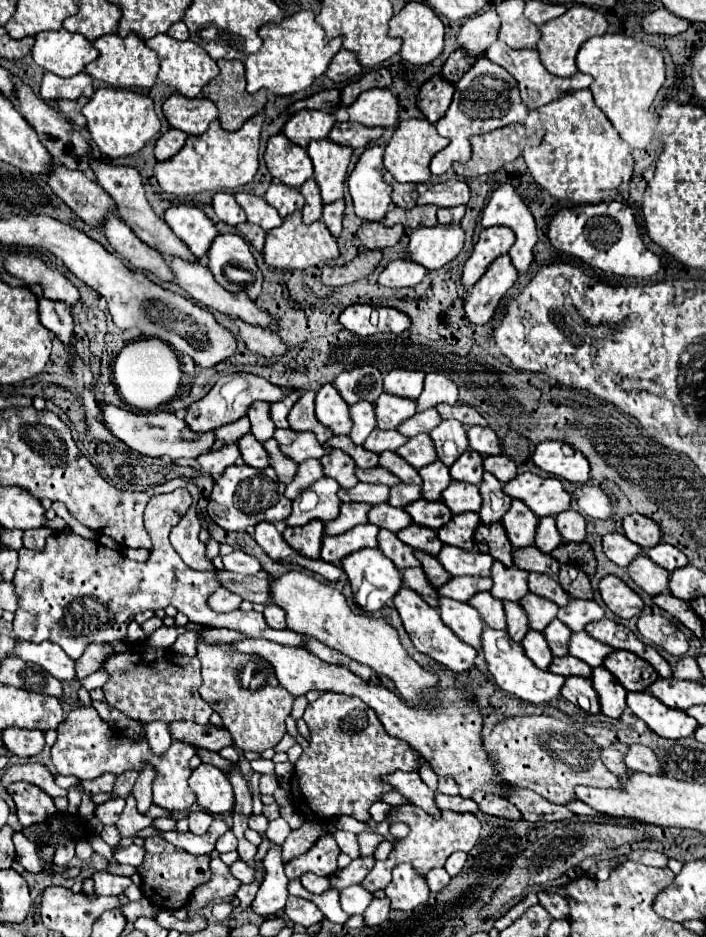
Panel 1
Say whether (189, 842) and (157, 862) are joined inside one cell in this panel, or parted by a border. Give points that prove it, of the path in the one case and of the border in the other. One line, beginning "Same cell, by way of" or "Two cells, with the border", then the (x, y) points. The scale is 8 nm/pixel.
Two cells, with the border (147, 838), (152, 835), (160, 835), (168, 843), (172, 843), (178, 849), (188, 851), (192, 855), (209, 855)

